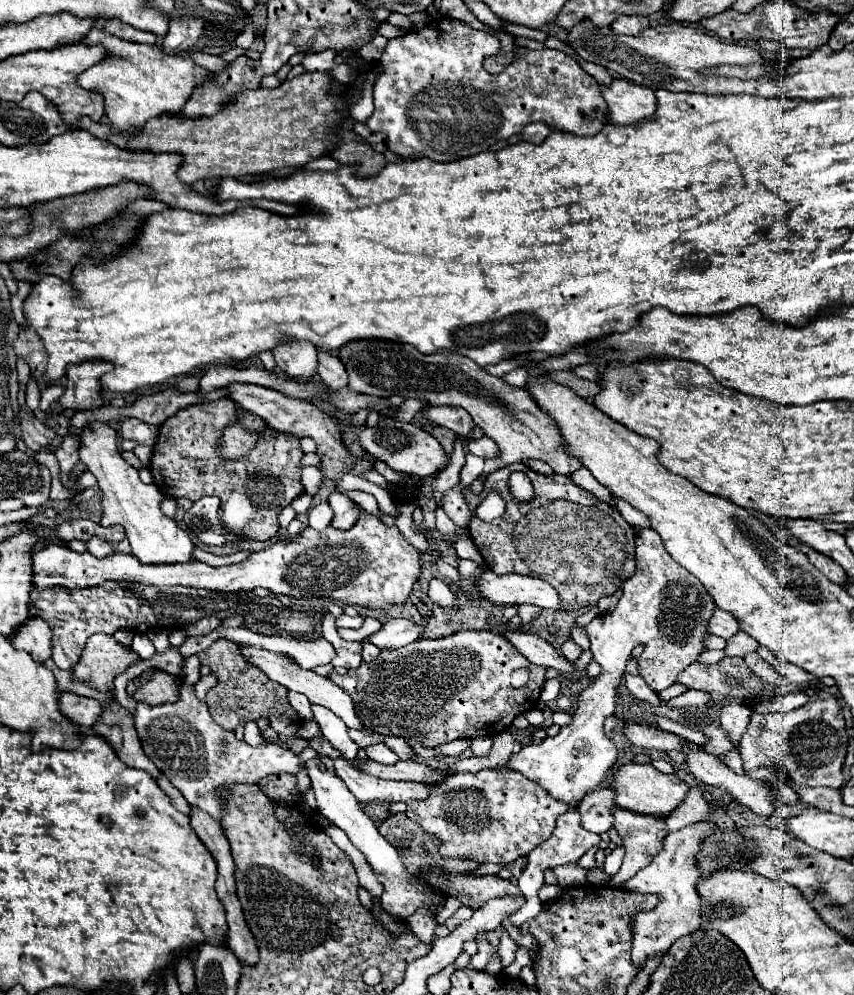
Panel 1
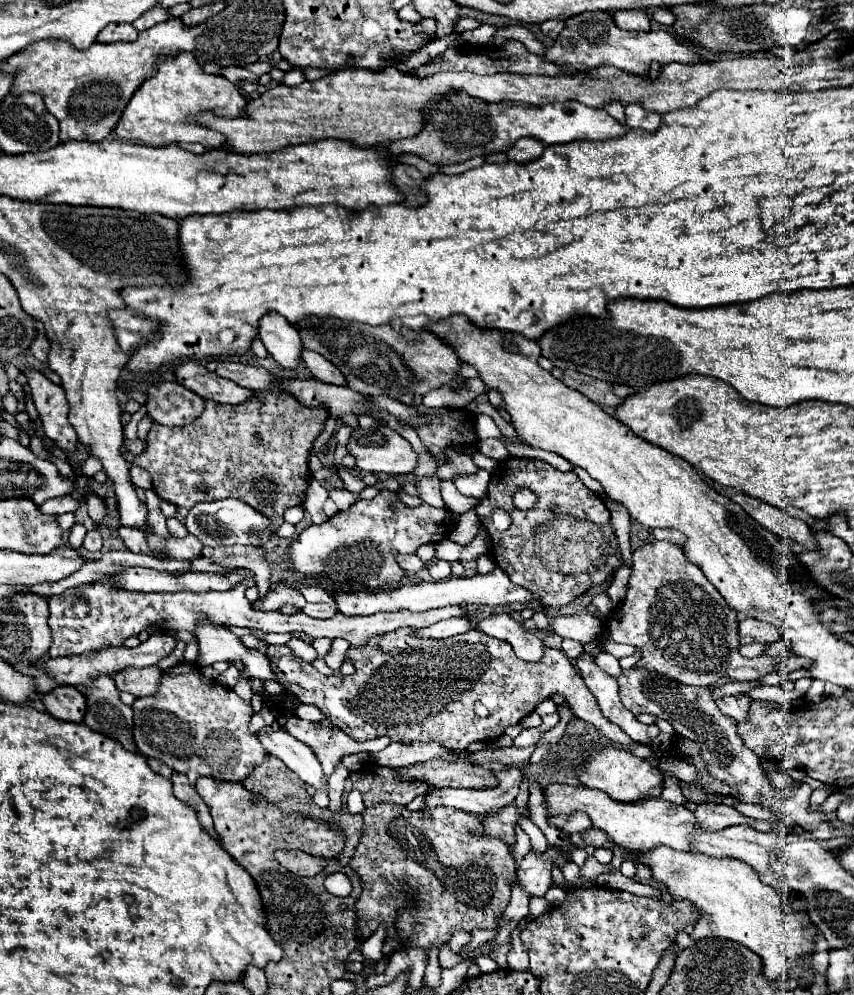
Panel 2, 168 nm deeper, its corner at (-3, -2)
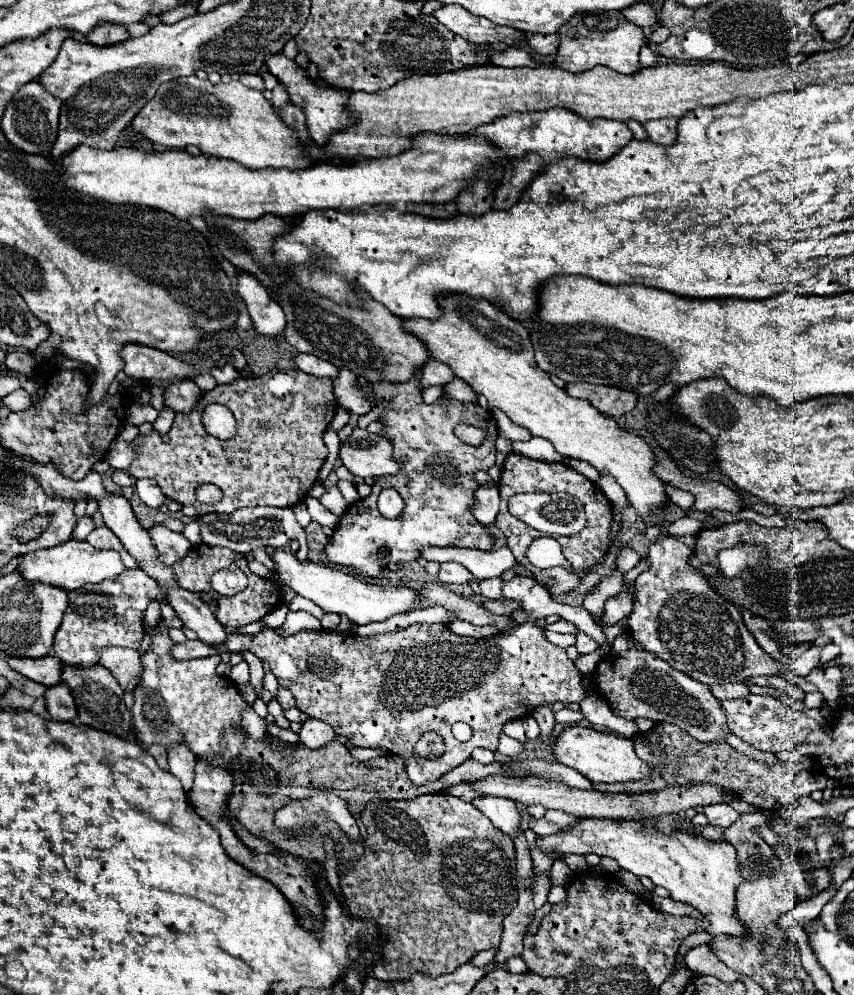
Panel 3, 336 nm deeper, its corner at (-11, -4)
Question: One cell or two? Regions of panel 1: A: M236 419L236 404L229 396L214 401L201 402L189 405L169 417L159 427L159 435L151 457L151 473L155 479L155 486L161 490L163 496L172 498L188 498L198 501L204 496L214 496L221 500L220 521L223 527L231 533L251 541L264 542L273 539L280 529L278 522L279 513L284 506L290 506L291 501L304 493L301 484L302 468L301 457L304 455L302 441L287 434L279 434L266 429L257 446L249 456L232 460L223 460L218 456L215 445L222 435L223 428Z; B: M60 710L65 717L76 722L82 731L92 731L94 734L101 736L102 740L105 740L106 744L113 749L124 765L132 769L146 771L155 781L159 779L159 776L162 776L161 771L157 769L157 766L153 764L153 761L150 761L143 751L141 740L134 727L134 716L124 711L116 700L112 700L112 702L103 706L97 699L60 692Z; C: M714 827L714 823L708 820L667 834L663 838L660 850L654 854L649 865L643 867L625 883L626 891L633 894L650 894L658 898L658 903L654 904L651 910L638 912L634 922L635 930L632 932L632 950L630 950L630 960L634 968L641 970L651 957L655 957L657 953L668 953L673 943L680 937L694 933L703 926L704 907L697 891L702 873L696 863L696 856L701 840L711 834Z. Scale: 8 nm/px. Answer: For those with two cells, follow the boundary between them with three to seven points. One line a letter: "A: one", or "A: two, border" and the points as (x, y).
A: one
B: two, border (104, 706), (100, 717), (92, 726), (92, 730)
C: one

